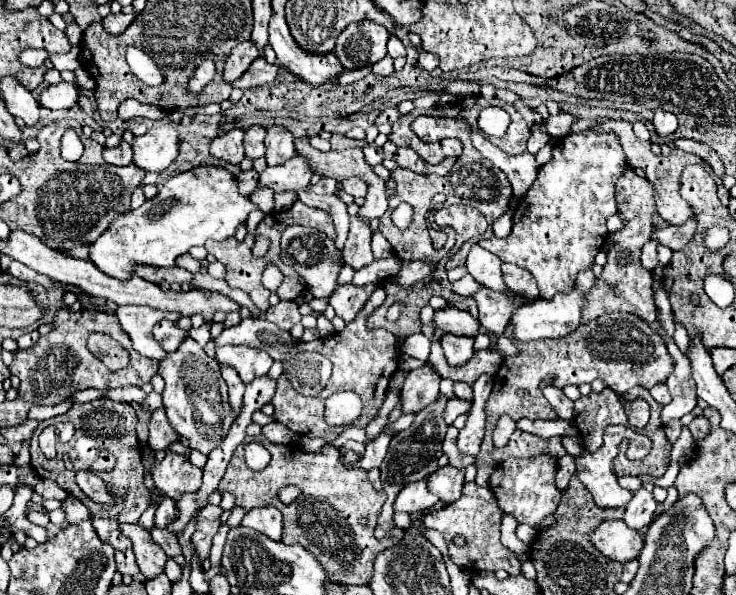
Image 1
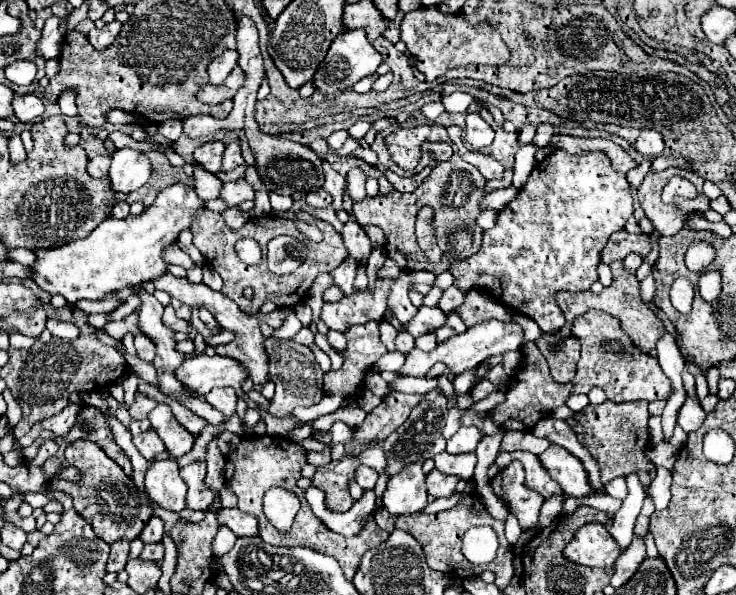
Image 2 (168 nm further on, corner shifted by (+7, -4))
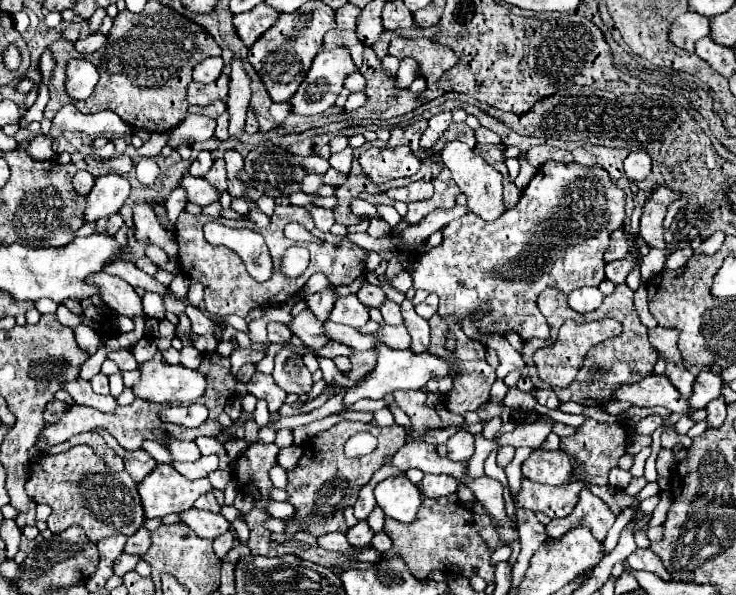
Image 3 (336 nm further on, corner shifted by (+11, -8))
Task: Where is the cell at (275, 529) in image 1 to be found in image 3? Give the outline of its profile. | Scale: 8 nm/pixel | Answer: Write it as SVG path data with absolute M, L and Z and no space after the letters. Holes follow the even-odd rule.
M188 509L184 513L178 513L180 521L186 523L198 537L206 537L206 539L216 539L218 535L226 533L230 523L216 513L210 511L200 511L200 509Z

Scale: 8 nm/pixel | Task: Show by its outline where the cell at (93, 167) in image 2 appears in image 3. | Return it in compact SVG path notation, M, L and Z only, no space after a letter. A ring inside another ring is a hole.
M78 171L78 173L74 175L74 179L72 179L72 185L74 185L76 193L88 195L88 191L90 191L92 185L94 185L94 177L92 177L88 171Z

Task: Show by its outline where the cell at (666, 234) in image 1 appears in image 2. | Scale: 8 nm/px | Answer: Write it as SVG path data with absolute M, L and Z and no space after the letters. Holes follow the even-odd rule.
M624 229L616 231L602 249L602 263L610 265L616 259L624 259L628 253L640 253L646 257L652 249L652 241L654 237L646 233L628 233Z

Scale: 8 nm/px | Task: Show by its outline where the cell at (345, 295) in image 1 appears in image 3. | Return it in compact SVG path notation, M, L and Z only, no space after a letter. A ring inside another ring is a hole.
M304 309L298 317L288 321L288 329L292 335L296 335L306 347L320 349L328 343L328 339L322 333L322 321L318 321L308 309Z

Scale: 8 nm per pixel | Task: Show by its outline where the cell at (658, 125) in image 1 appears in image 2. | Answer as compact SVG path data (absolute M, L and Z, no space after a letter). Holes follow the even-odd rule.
M644 129L640 133L640 137L636 139L636 143L634 143L634 149L640 151L642 155L646 155L646 157L652 157L652 159L658 157L662 153L662 149L664 149L664 141L662 141L660 131Z

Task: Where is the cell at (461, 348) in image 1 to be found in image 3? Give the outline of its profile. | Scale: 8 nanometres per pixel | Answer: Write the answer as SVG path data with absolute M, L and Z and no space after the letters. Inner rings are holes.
M544 163L528 189L522 191L516 207L504 211L496 221L488 223L472 213L454 219L442 229L442 245L432 249L430 253L418 257L414 269L414 287L426 287L426 291L436 293L440 297L440 315L454 313L462 317L462 331L470 339L474 339L480 331L482 335L502 335L518 333L522 341L530 341L534 337L548 339L548 323L536 307L538 295L546 287L556 287L562 293L570 293L584 285L598 287L602 283L604 269L604 251L608 247L610 233L624 225L624 191L616 187L610 175L600 165L578 165L578 163ZM488 304L490 311L478 321L472 321L470 315L478 309L478 305Z

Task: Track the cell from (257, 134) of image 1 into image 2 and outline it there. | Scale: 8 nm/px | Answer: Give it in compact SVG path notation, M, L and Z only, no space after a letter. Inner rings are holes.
M234 141L226 147L224 151L224 165L222 165L222 171L232 171L234 167L238 165L244 165L244 157L242 157L242 151L240 151L240 141Z

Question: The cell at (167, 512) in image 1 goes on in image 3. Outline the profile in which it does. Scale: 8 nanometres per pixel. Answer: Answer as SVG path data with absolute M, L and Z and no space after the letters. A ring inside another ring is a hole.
M138 529L132 537L128 537L126 545L124 545L124 553L128 555L138 555L142 557L150 547L150 531L148 529Z

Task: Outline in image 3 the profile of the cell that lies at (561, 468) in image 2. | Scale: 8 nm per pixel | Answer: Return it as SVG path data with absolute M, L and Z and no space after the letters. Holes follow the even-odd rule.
M532 451L522 463L522 473L530 481L546 485L562 485L572 471L570 459L564 451Z

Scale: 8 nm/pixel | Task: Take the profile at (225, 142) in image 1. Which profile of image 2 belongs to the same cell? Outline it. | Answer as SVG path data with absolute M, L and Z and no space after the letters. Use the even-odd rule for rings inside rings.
M210 141L204 143L202 147L198 147L194 151L194 159L210 173L218 173L220 165L222 165L222 155L224 155L226 143L224 141Z

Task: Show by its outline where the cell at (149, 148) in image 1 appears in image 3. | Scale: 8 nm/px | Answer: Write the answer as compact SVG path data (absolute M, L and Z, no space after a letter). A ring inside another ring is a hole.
M108 173L96 179L92 191L88 193L86 209L84 209L84 223L94 223L102 217L110 217L118 213L130 193L130 183L116 173Z

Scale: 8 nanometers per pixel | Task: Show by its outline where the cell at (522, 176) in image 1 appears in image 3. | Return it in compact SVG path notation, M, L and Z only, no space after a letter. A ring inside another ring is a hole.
M460 141L446 143L446 147L442 151L442 161L444 161L444 165L448 165L452 179L460 187L460 193L466 195L466 205L468 205L470 213L482 217L484 221L494 221L504 213L502 175L492 165L488 165L480 155L472 153L472 149L466 143L460 143Z

